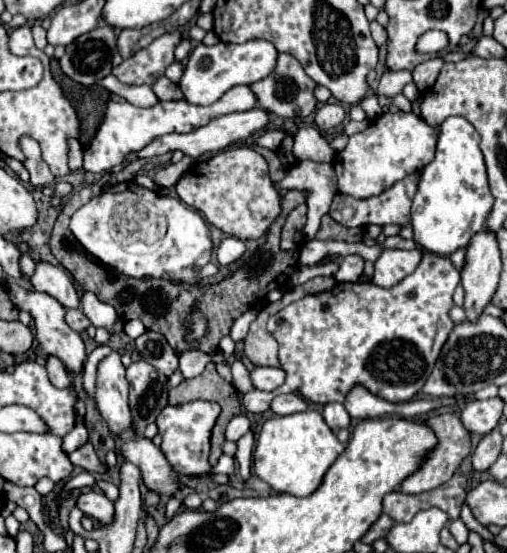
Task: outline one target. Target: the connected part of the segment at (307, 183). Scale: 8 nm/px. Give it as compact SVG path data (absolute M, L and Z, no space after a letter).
M300 161L286 177L274 187L280 189L304 189L308 191L308 223L304 227L306 241L312 241L320 229L320 219L328 213L332 197L336 195L336 175L330 163Z

